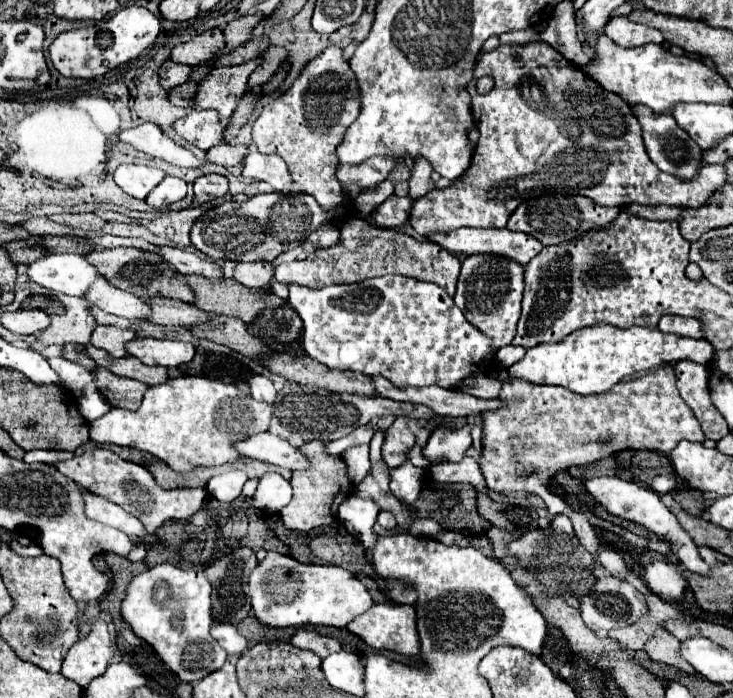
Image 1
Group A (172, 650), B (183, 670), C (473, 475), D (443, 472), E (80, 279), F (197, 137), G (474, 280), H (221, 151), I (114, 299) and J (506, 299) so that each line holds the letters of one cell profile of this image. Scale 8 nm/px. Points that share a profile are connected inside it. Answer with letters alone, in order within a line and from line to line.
A B
C D
E
F
G J
H
I

